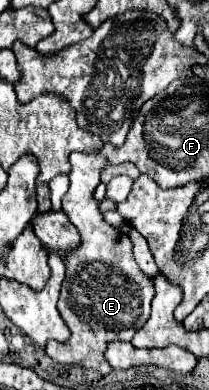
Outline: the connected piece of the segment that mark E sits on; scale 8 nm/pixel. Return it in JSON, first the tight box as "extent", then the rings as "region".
{"extent":[45,152,155,374],"region":[[[73,152],[69,156],[69,190],[63,196],[63,212],[79,230],[81,242],[65,254],[67,274],[61,284],[57,310],[71,330],[65,344],[47,344],[45,352],[61,364],[79,364],[101,374],[109,374],[111,366],[105,360],[105,346],[113,340],[131,340],[133,334],[147,322],[149,304],[155,294],[153,280],[141,272],[133,258],[132,242],[127,234],[109,226],[99,212],[99,202],[93,198],[99,186],[99,174],[105,168],[101,154]]]}

